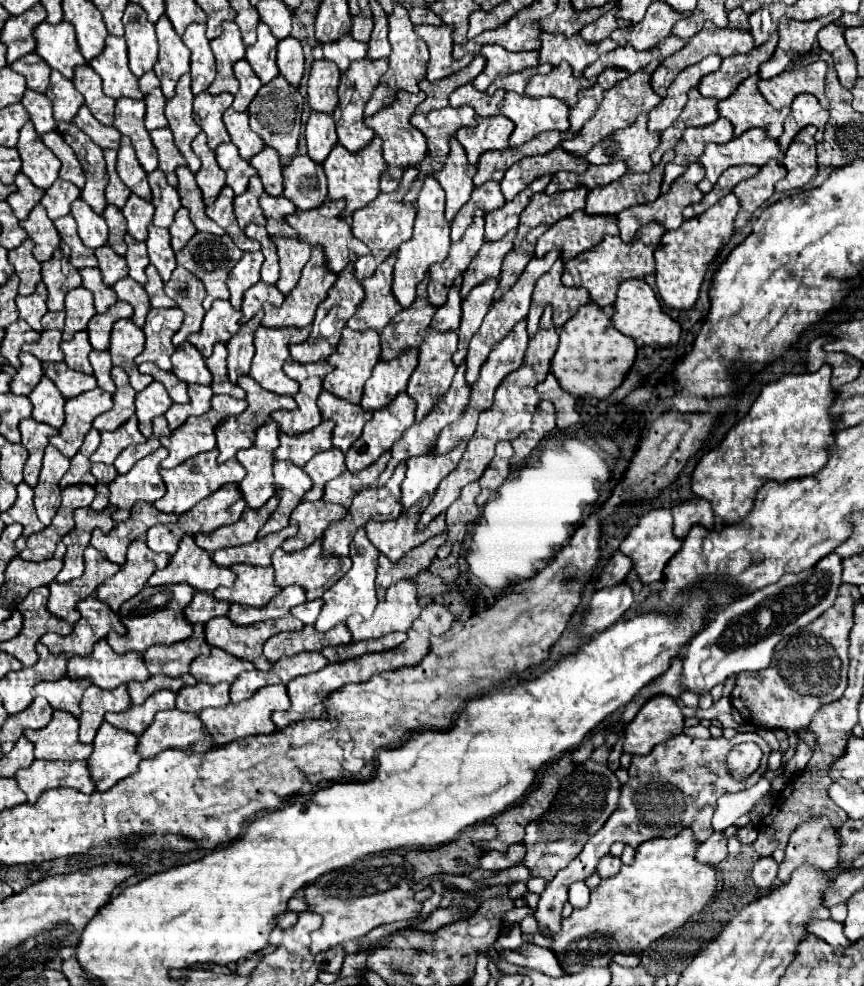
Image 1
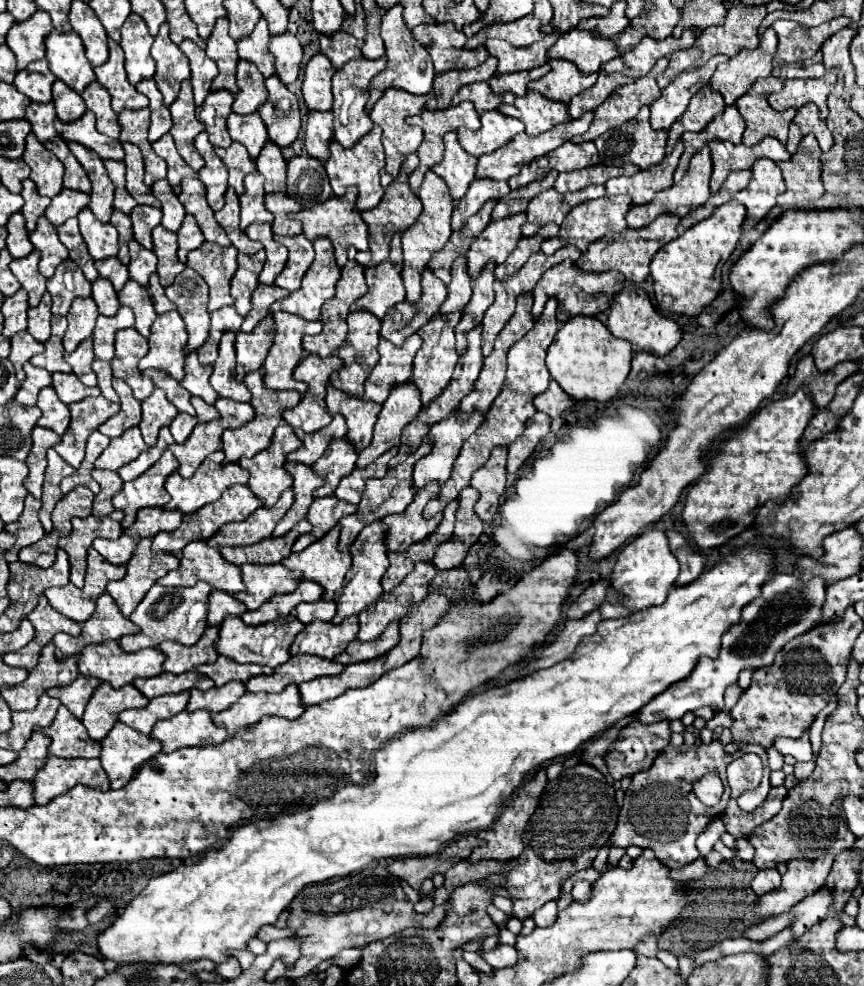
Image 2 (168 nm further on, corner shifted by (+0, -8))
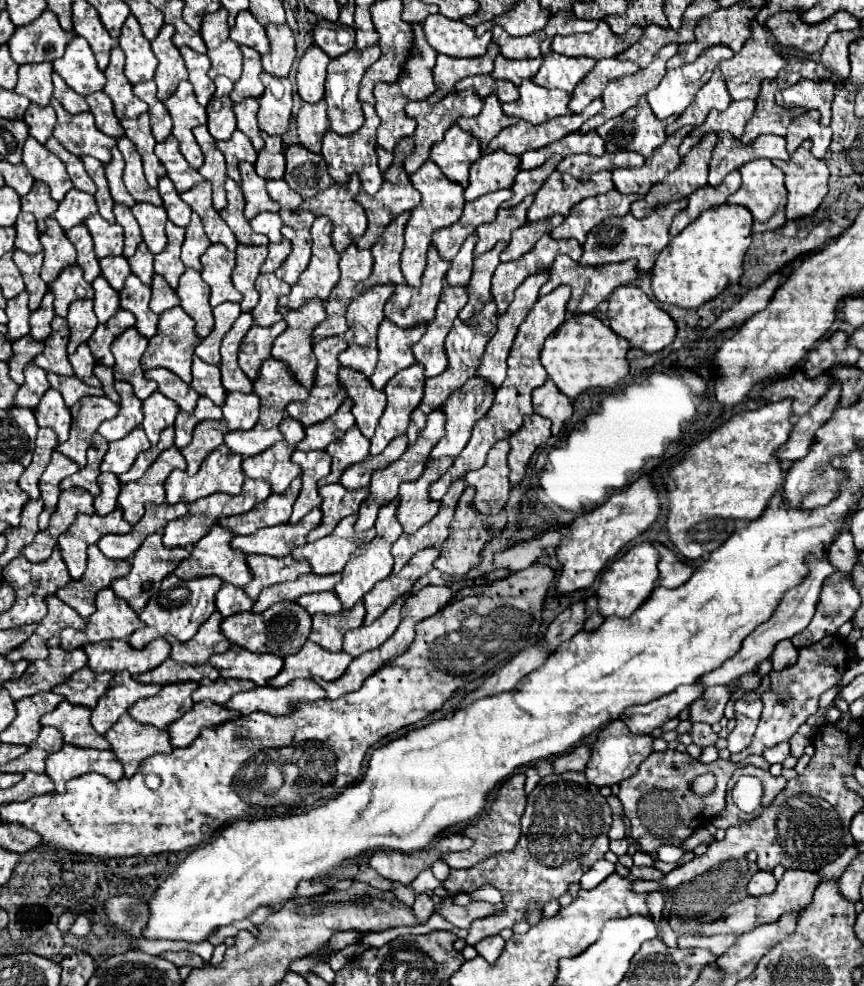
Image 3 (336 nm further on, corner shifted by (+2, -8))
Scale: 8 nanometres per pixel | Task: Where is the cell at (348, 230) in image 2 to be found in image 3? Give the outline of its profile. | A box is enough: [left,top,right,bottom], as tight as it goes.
[299,184,367,252]

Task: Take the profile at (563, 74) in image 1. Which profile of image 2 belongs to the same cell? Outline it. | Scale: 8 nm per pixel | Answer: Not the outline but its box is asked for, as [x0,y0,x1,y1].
[529,60,599,104]

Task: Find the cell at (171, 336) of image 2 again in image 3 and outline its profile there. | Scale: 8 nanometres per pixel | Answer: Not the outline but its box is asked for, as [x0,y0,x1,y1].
[143,308,201,382]

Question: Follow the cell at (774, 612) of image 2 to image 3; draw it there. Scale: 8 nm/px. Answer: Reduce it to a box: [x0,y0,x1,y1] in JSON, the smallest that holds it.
[619,682,703,734]

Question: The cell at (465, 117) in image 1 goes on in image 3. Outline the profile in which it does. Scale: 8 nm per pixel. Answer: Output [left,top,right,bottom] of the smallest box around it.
[405,88,483,160]

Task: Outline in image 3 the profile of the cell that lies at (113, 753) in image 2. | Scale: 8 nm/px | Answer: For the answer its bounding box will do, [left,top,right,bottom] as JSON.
[105,714,173,778]

